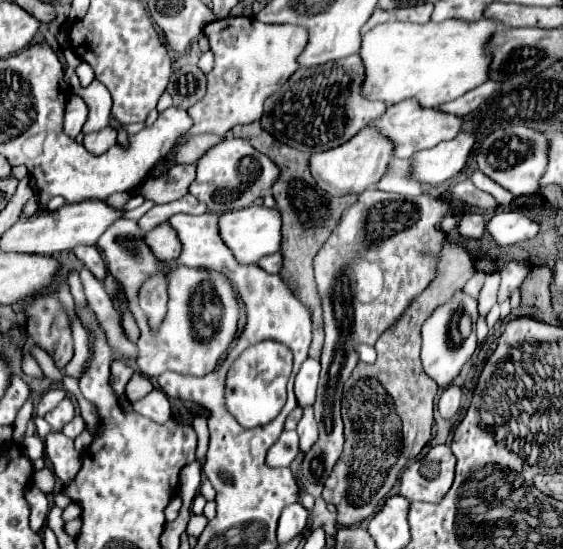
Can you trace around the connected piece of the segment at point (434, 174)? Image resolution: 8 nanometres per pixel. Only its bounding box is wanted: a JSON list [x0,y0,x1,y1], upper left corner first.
[411,133,475,185]

